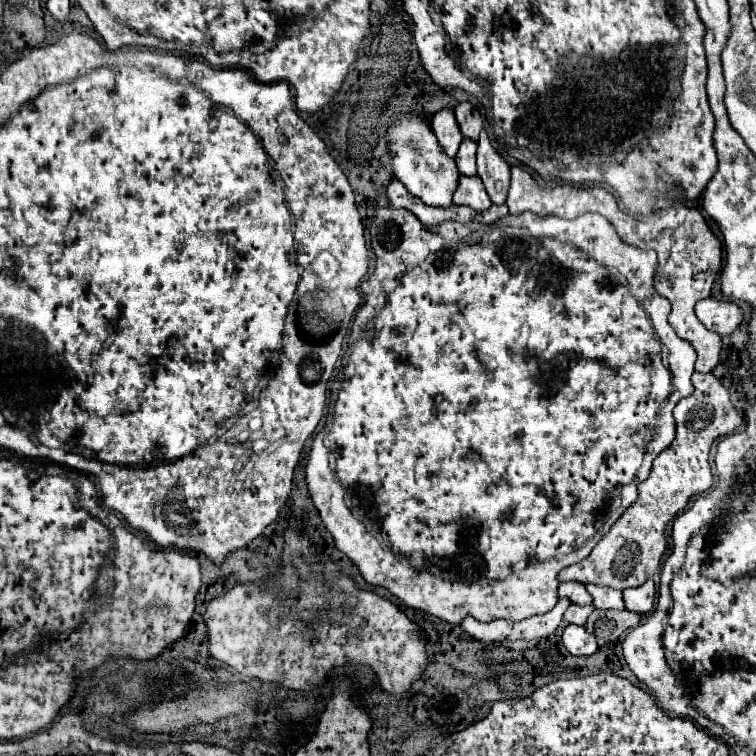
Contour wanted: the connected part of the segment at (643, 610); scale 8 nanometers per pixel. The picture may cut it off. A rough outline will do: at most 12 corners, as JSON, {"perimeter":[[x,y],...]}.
{"perimeter":[[653,581],[623,591],[625,609],[647,615],[655,599]]}

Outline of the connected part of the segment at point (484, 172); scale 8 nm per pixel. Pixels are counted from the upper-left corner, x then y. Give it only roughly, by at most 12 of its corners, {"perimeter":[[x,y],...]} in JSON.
{"perimeter":[[485,131],[477,149],[477,175],[495,205],[507,199],[511,167]]}

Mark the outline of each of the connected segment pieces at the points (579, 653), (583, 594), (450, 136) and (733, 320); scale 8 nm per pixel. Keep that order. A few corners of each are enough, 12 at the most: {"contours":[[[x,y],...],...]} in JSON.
{"contours":[[[567,625],[563,647],[575,657],[597,651],[595,635],[585,627]],[[561,583],[559,597],[575,605],[591,605],[581,583]],[[451,109],[439,111],[431,129],[455,159],[463,135]],[[711,297],[695,305],[709,331],[731,335],[743,321],[733,301]]]}

